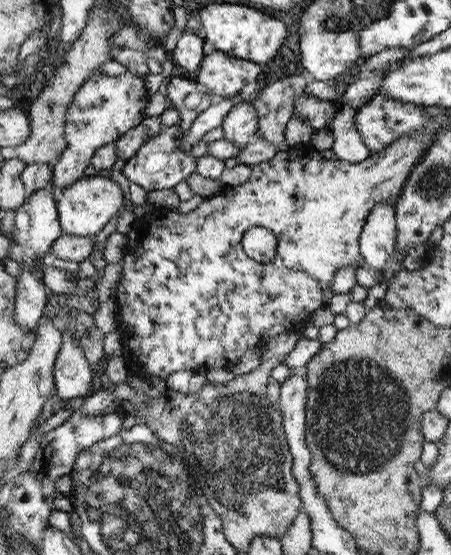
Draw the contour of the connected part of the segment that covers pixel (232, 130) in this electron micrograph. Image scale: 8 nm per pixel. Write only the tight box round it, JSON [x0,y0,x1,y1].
[221,99,259,151]

